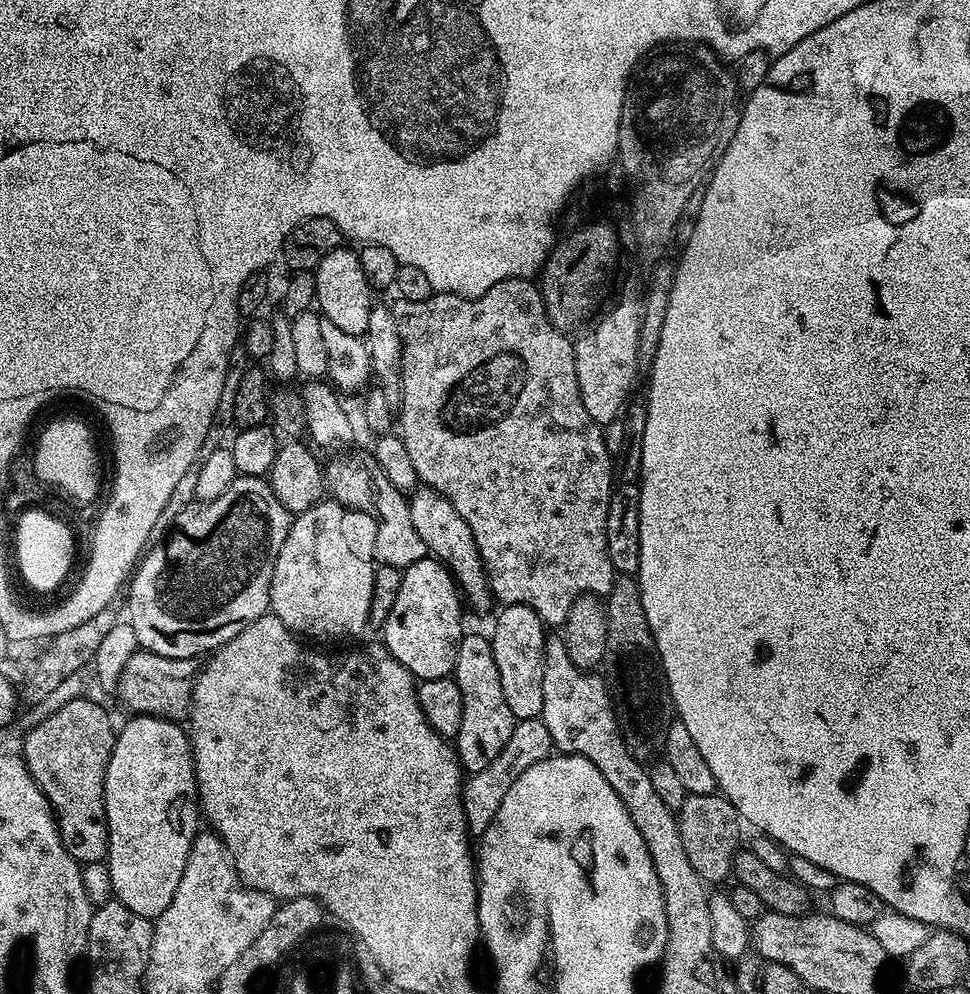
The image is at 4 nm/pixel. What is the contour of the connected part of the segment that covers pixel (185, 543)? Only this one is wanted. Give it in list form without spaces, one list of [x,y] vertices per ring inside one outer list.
[[[240,478],[232,484],[229,491],[218,498],[214,498],[213,501],[208,503],[191,502],[192,504],[186,505],[177,514],[176,525],[173,526],[172,533],[161,544],[153,543],[150,550],[145,551],[140,563],[136,565],[130,577],[130,583],[126,588],[126,593],[128,592],[128,612],[130,614],[128,616],[136,635],[136,643],[143,651],[162,654],[166,658],[200,658],[222,647],[226,642],[230,642],[230,638],[234,638],[239,634],[241,626],[257,620],[259,616],[265,615],[269,611],[272,571],[275,568],[279,548],[288,533],[290,513],[287,508],[282,506],[282,502],[278,502],[278,498],[271,488],[267,486],[259,488],[256,484],[259,483]]]

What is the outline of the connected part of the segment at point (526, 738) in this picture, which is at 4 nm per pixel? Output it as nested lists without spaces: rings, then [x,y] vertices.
[[[516,720],[512,725],[510,742],[502,746],[502,754],[490,762],[482,770],[471,773],[465,779],[462,795],[464,797],[464,817],[468,823],[469,833],[478,838],[494,822],[494,814],[498,814],[498,806],[506,798],[510,786],[518,782],[518,778],[525,770],[530,770],[538,762],[542,762],[547,756],[553,755],[554,745],[550,738],[550,730],[546,730],[543,720]]]

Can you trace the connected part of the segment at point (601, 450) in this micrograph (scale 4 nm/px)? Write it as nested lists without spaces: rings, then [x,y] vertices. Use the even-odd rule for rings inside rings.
[[[513,278],[510,280],[502,280],[496,285],[496,293],[492,294],[493,300],[493,311],[496,314],[500,314],[498,318],[498,324],[500,324],[500,332],[498,334],[482,334],[480,338],[484,338],[484,340],[480,340],[480,344],[476,342],[476,344],[472,344],[472,338],[468,340],[468,338],[464,338],[466,342],[464,342],[464,346],[460,348],[458,346],[458,352],[454,352],[454,354],[448,354],[446,352],[446,348],[442,350],[440,348],[440,352],[432,352],[432,348],[428,350],[428,348],[422,348],[422,350],[412,350],[414,352],[414,356],[408,360],[408,364],[401,364],[401,366],[408,366],[408,370],[401,370],[401,372],[408,372],[408,374],[401,374],[401,378],[408,378],[408,380],[414,380],[414,392],[408,392],[408,416],[400,418],[400,426],[402,426],[402,430],[400,430],[401,437],[403,439],[404,445],[406,446],[407,454],[410,456],[410,462],[414,462],[414,470],[416,471],[417,477],[427,487],[433,488],[434,490],[438,490],[451,504],[454,506],[454,510],[458,510],[458,514],[462,514],[462,518],[465,522],[470,526],[470,530],[472,531],[472,537],[476,540],[476,546],[480,549],[480,560],[482,561],[482,565],[484,564],[484,568],[488,571],[488,576],[486,575],[486,583],[490,589],[491,595],[493,597],[496,596],[500,599],[499,603],[501,605],[506,604],[529,604],[530,607],[534,609],[534,611],[538,614],[538,618],[544,621],[545,625],[552,626],[552,624],[556,624],[556,626],[562,626],[566,622],[566,618],[570,614],[570,606],[574,606],[574,602],[579,596],[587,596],[589,594],[593,596],[599,596],[601,598],[607,597],[608,592],[612,589],[612,584],[616,581],[617,571],[616,567],[612,565],[610,562],[610,554],[608,553],[608,547],[606,546],[606,514],[608,513],[608,502],[607,499],[601,498],[601,500],[591,500],[591,496],[596,492],[596,480],[592,476],[600,476],[604,472],[604,463],[610,459],[610,453],[605,448],[605,437],[602,435],[601,425],[597,424],[595,420],[590,418],[590,414],[586,410],[586,406],[582,402],[582,398],[580,397],[580,383],[576,380],[576,358],[574,355],[574,344],[570,339],[567,340],[565,333],[561,331],[561,329],[557,328],[555,324],[552,323],[547,311],[545,301],[540,300],[540,292],[538,289],[532,285],[532,282],[525,282],[520,278]],[[486,336],[490,336],[490,338],[496,338],[496,342],[494,340],[490,340],[490,344],[486,344]]]

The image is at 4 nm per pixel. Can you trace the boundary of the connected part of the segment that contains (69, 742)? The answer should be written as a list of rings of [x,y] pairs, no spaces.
[[[87,698],[72,700],[44,721],[35,721],[24,740],[22,759],[56,817],[62,846],[81,866],[108,855],[108,819],[104,801],[106,770],[116,744],[108,712]]]

